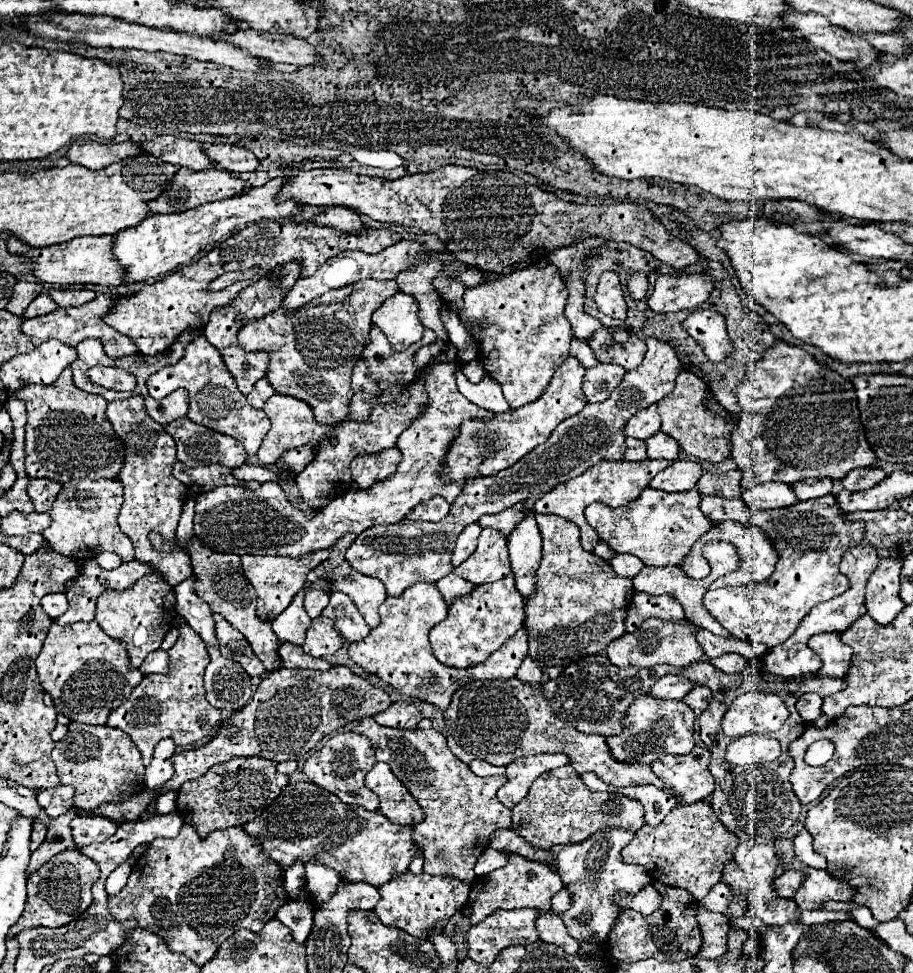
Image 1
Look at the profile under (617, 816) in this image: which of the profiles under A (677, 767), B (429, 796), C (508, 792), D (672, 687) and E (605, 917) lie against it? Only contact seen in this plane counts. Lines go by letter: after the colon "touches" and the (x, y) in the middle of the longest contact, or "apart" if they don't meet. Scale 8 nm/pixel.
A: apart
B: touches (510, 818)
C: touches (535, 780)
D: apart
E: touches (592, 835)

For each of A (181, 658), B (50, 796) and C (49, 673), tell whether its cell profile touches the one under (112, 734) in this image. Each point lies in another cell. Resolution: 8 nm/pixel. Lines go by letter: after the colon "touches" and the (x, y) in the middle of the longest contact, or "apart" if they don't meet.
A: touches (131, 741)
B: touches (73, 794)
C: touches (88, 723)

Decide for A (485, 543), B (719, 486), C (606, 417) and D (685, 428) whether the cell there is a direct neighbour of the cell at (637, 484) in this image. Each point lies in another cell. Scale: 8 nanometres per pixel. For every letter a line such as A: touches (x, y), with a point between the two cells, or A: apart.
A: apart
B: apart
C: touches (583, 471)
D: apart

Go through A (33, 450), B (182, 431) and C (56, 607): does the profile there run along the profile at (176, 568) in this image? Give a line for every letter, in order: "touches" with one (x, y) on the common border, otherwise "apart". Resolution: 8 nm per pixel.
A: touches (117, 437)
B: touches (174, 440)
C: apart

